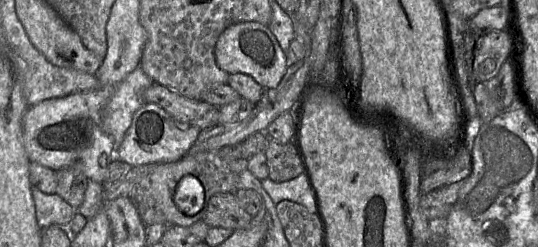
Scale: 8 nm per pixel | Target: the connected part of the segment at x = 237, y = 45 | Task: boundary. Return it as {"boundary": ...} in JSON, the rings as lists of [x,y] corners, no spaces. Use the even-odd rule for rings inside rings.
{"boundary":[[[254,21],[234,23],[219,35],[214,48],[216,64],[223,71],[244,73],[258,82],[264,89],[275,88],[286,69],[286,54],[267,25]]]}

